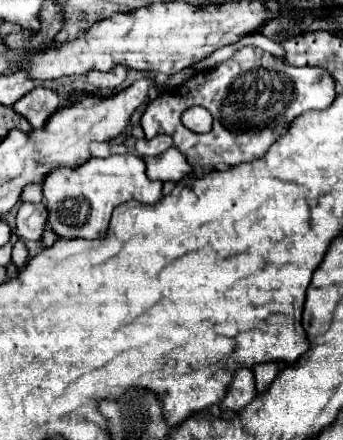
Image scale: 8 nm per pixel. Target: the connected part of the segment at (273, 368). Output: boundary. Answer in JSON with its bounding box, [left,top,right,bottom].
[252,361,284,393]

